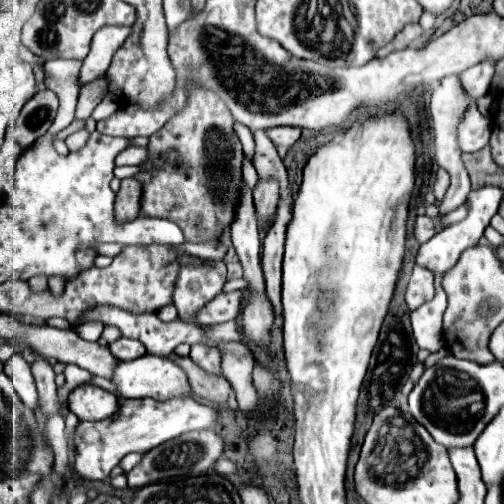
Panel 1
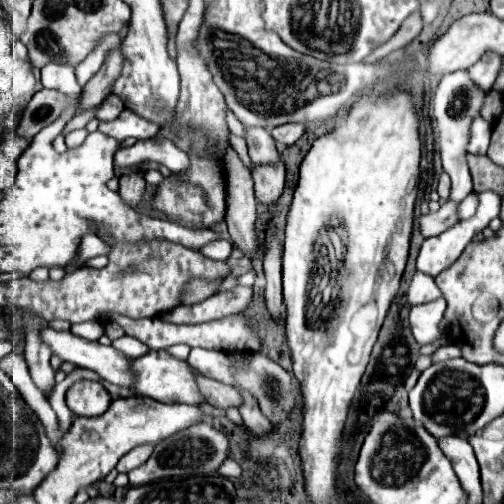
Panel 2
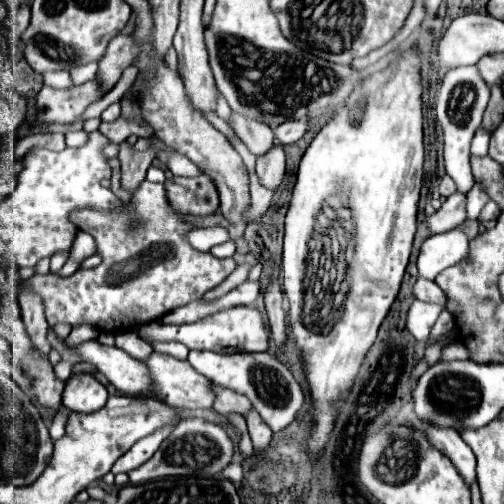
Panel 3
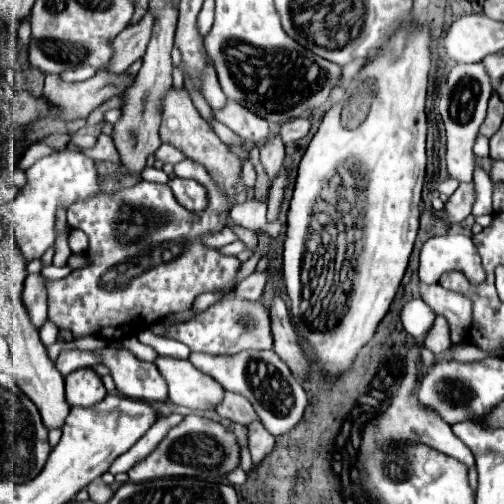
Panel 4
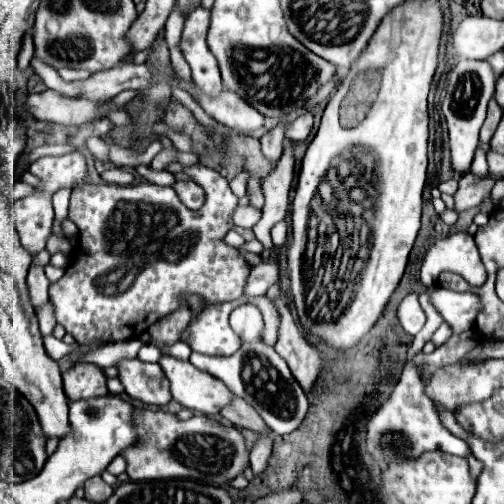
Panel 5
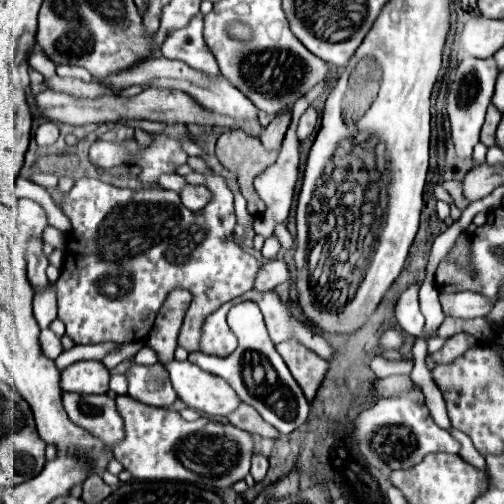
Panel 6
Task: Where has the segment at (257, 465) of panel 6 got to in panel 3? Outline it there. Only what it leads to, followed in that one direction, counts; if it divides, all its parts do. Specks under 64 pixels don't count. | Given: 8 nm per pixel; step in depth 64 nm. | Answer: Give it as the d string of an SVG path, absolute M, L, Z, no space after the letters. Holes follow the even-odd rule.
M254 410L246 416L246 422L248 422L248 434L254 444L254 452L264 452L270 446L272 430L264 424L264 420Z

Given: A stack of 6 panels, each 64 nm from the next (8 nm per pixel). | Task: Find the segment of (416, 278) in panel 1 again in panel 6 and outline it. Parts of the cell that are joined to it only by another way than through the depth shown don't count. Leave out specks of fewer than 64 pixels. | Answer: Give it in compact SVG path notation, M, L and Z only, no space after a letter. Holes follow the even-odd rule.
M456 292L456 294L440 294L440 304L446 316L478 318L486 316L492 310L494 298L486 298L478 292Z

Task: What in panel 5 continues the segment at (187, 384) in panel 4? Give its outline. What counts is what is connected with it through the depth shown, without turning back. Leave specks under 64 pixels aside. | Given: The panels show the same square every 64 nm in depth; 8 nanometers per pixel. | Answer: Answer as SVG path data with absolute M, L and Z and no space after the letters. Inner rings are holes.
M162 356L160 366L164 368L170 380L174 400L180 402L184 408L214 416L234 400L234 394L226 388L222 380L198 370L190 362L182 362L172 356Z

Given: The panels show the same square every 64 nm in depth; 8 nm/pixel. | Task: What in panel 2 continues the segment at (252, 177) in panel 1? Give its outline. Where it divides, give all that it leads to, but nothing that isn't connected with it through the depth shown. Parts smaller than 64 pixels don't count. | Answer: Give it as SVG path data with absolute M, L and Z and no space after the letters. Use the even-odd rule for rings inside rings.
M230 134L228 136L230 138L230 144L232 144L232 148L242 156L242 162L246 164L246 168L254 168L254 164L250 162L250 156L248 156L248 150L246 150L246 142L240 138L240 136L234 136L234 134Z

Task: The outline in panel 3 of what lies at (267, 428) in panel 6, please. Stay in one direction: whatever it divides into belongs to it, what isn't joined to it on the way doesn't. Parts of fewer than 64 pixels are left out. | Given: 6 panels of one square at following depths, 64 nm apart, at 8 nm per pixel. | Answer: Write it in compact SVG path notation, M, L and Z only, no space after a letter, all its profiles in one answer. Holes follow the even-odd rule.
M214 386L214 392L216 392L216 402L214 402L214 410L222 416L228 416L228 414L240 414L240 416L246 416L250 410L252 410L252 404L246 396L238 394L238 392L232 392L228 388L222 388L222 386Z

